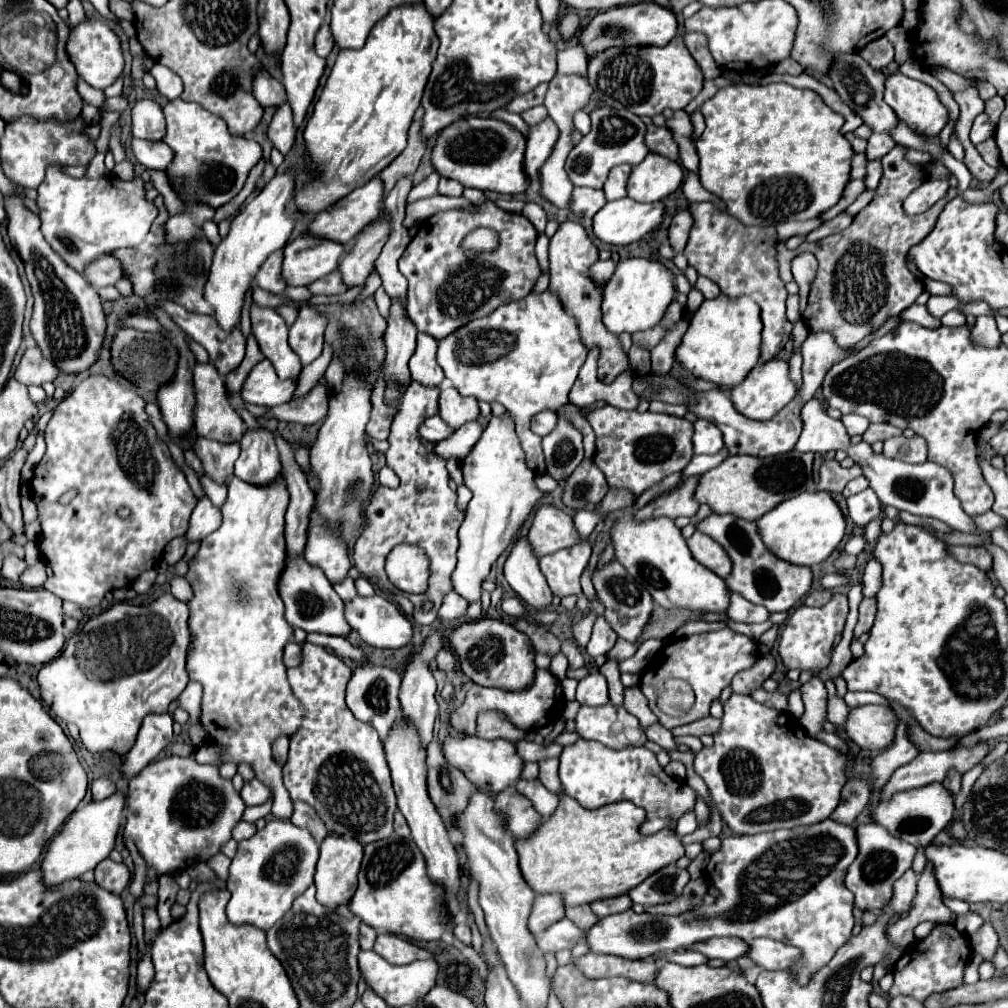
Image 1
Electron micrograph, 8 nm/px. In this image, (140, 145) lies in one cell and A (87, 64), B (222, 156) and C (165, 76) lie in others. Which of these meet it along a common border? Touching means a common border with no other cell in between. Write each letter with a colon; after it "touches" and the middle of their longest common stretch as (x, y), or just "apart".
A: apart
B: touches (172, 153)
C: apart

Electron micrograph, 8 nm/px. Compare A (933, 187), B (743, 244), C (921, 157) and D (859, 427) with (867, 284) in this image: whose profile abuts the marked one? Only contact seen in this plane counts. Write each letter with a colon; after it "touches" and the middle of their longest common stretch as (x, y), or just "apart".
A: touches (911, 193)
B: touches (778, 264)
C: touches (912, 162)
D: apart

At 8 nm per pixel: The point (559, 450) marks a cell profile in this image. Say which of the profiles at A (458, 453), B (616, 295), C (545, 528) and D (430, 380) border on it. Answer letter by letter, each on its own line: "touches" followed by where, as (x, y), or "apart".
A: apart
B: apart
C: apart
D: apart

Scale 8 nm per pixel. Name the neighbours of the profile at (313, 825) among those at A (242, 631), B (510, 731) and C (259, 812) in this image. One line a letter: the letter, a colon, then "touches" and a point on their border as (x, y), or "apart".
A: touches (292, 810)
B: apart
C: apart

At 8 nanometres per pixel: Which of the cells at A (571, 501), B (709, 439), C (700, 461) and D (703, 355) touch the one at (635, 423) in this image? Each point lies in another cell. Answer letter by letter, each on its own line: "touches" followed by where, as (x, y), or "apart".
A: touches (601, 472)
B: touches (691, 439)
C: touches (688, 462)
D: apart

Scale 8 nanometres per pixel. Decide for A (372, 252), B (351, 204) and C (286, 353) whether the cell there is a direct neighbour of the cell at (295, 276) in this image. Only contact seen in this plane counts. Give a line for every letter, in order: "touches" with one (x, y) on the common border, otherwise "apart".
A: touches (340, 260)
B: touches (325, 238)
C: apart

